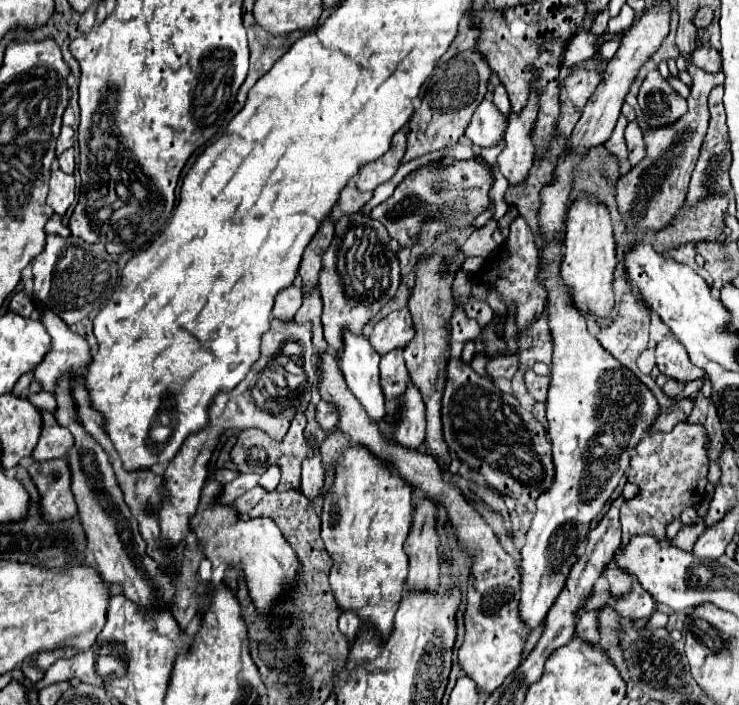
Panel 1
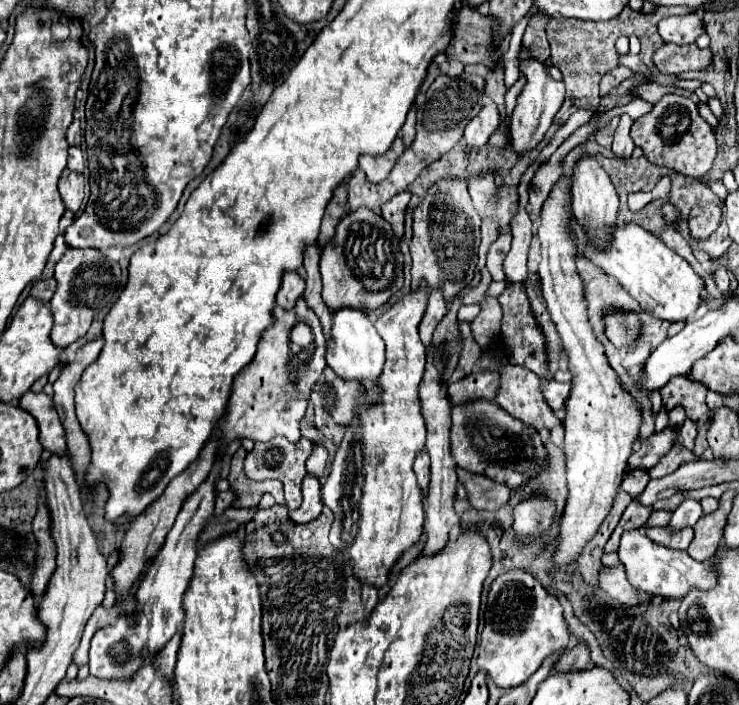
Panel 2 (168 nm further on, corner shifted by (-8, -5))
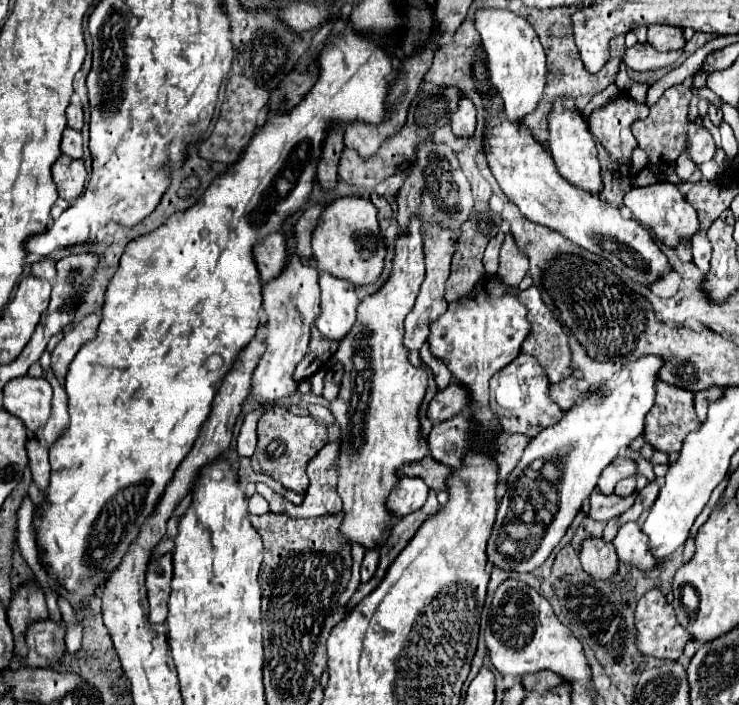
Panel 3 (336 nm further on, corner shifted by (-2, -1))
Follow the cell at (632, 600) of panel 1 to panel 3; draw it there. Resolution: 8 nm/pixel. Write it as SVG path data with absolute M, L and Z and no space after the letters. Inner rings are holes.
M586 537L580 549L582 569L596 579L610 579L618 567L618 555L612 543L602 537Z

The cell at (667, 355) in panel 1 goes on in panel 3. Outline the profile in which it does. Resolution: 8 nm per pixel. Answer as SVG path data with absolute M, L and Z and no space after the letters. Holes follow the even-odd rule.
M658 381L658 385L656 385L656 403L654 403L654 407L648 411L648 415L646 415L644 441L646 441L648 445L652 445L656 451L674 453L674 451L680 451L686 433L696 431L698 425L700 425L700 421L698 421L696 411L694 411L692 393L686 391L686 389L672 387L672 385L664 383L664 381Z

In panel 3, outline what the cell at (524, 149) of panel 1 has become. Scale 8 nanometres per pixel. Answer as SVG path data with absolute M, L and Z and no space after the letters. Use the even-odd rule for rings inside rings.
M482 9L476 13L476 29L482 37L482 47L488 55L490 81L498 97L504 101L504 111L510 121L520 121L532 113L546 87L546 53L532 25L510 9Z

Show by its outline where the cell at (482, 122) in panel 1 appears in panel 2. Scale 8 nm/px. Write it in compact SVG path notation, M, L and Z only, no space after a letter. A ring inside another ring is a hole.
M486 101L482 111L466 125L464 141L470 147L484 147L488 143L490 135L498 129L498 125L500 125L498 107L492 101Z

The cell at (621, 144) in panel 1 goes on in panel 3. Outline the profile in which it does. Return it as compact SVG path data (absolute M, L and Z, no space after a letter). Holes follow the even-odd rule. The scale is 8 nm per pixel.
M622 93L604 107L594 109L588 119L588 127L614 163L628 165L632 159L632 151L638 147L630 125L632 121L640 121L646 115L646 105L640 105L630 95Z

